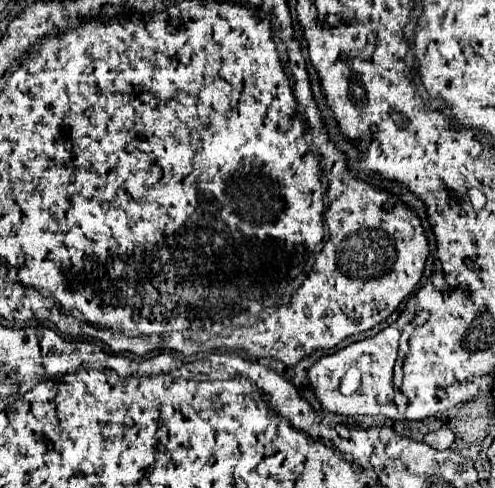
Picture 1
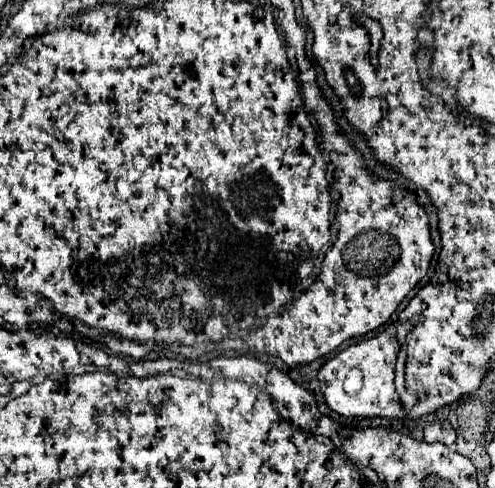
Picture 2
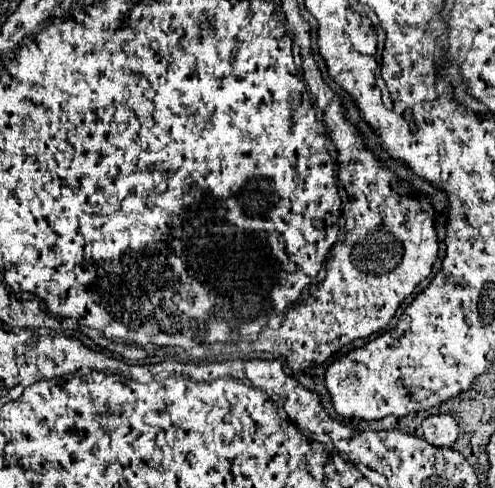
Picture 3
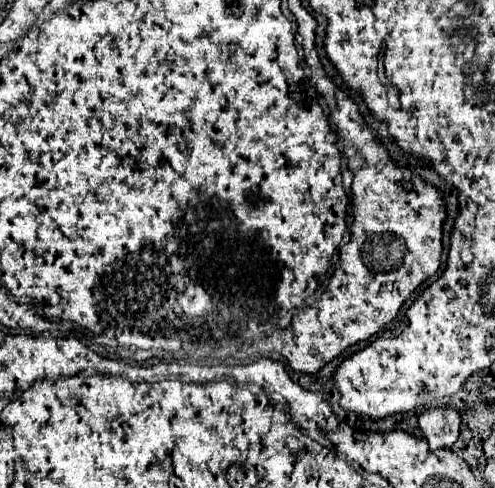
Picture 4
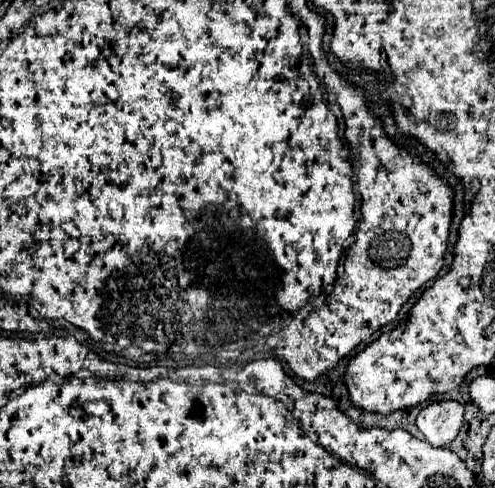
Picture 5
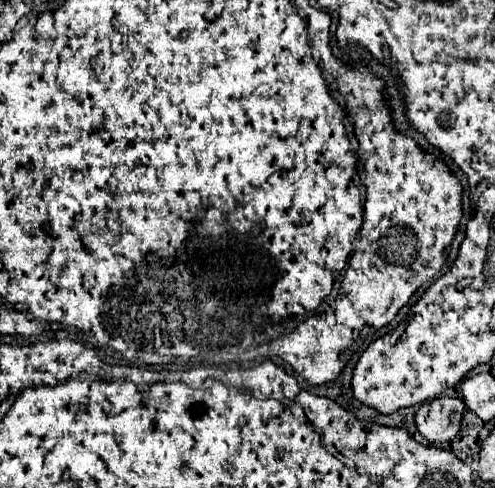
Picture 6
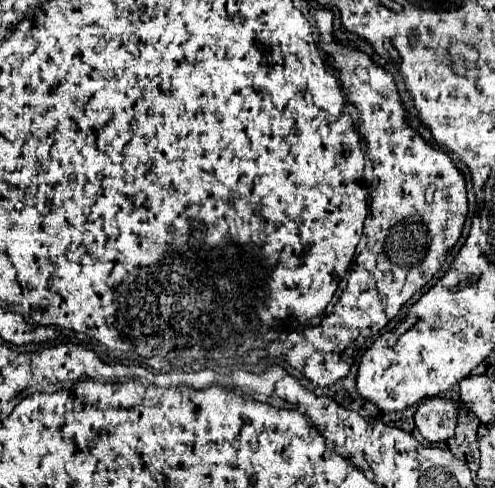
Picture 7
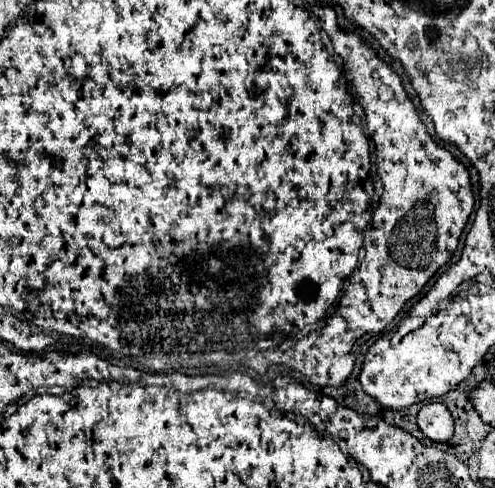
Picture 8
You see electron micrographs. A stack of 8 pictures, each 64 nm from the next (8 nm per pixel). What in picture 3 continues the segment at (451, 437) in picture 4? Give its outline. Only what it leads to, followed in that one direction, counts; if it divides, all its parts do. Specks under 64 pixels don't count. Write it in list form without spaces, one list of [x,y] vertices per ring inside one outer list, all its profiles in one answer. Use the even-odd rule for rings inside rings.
[[[437,414],[422,422],[424,438],[436,446],[452,446],[456,442],[459,429],[455,419],[450,414]]]

